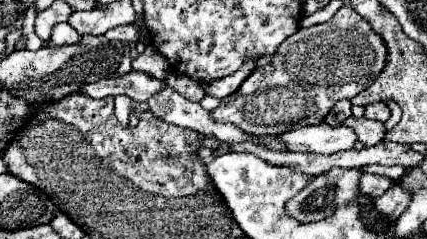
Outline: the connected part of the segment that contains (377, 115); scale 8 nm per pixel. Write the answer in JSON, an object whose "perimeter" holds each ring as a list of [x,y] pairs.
{"perimeter":[[[375,102],[365,106],[365,116],[371,120],[379,120],[379,122],[387,122],[389,120],[389,108],[383,102]]]}

